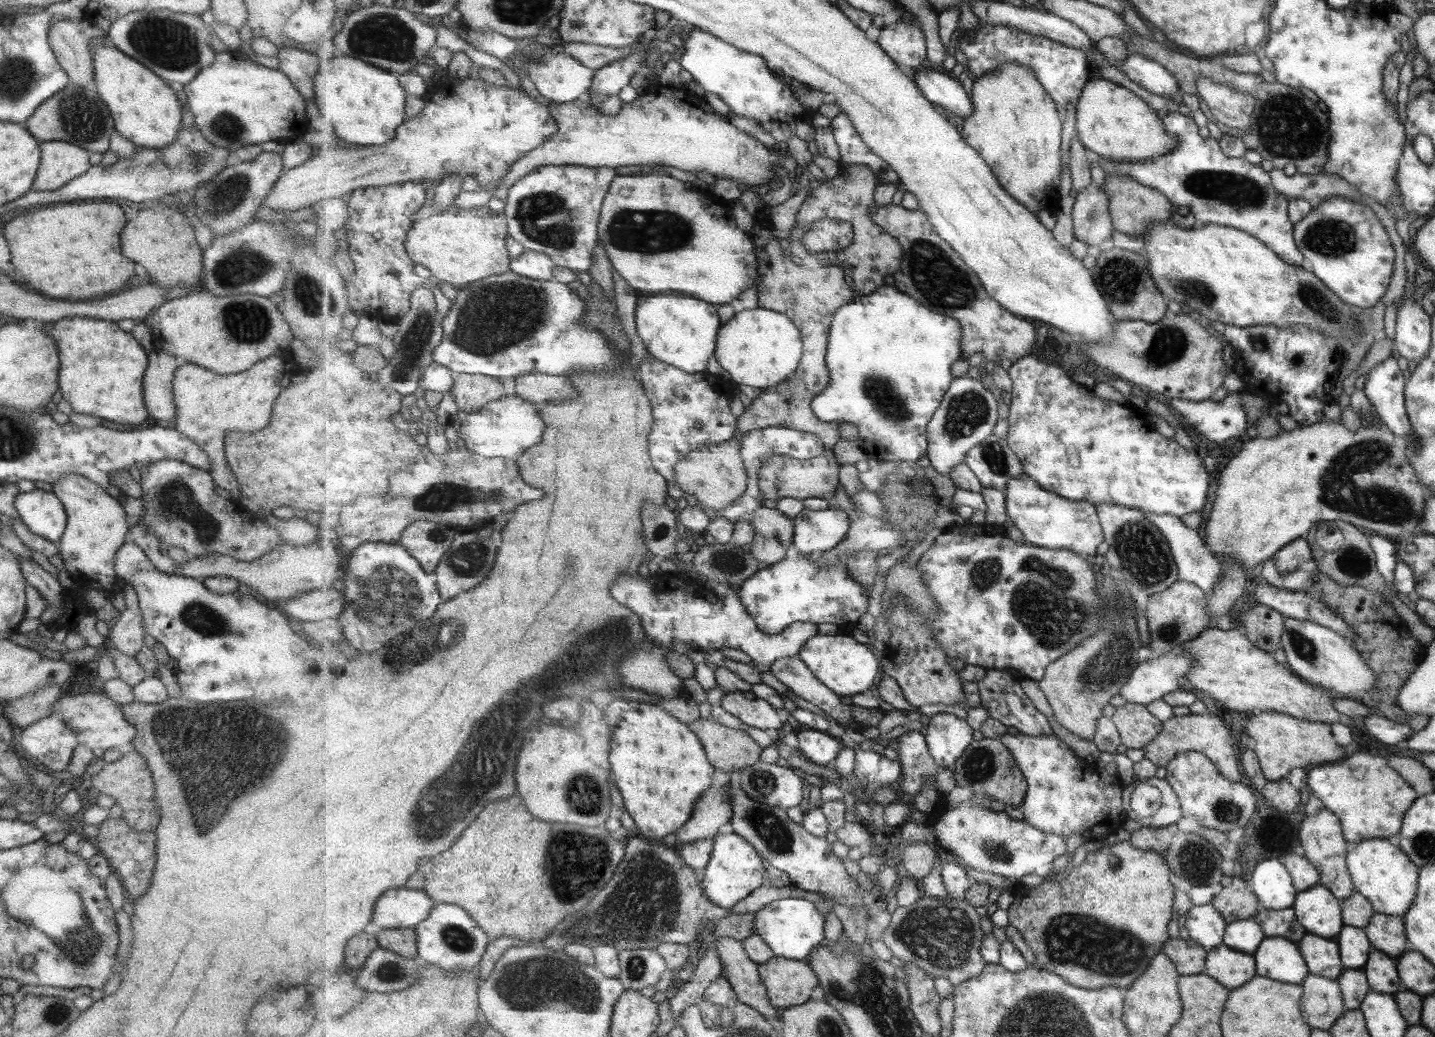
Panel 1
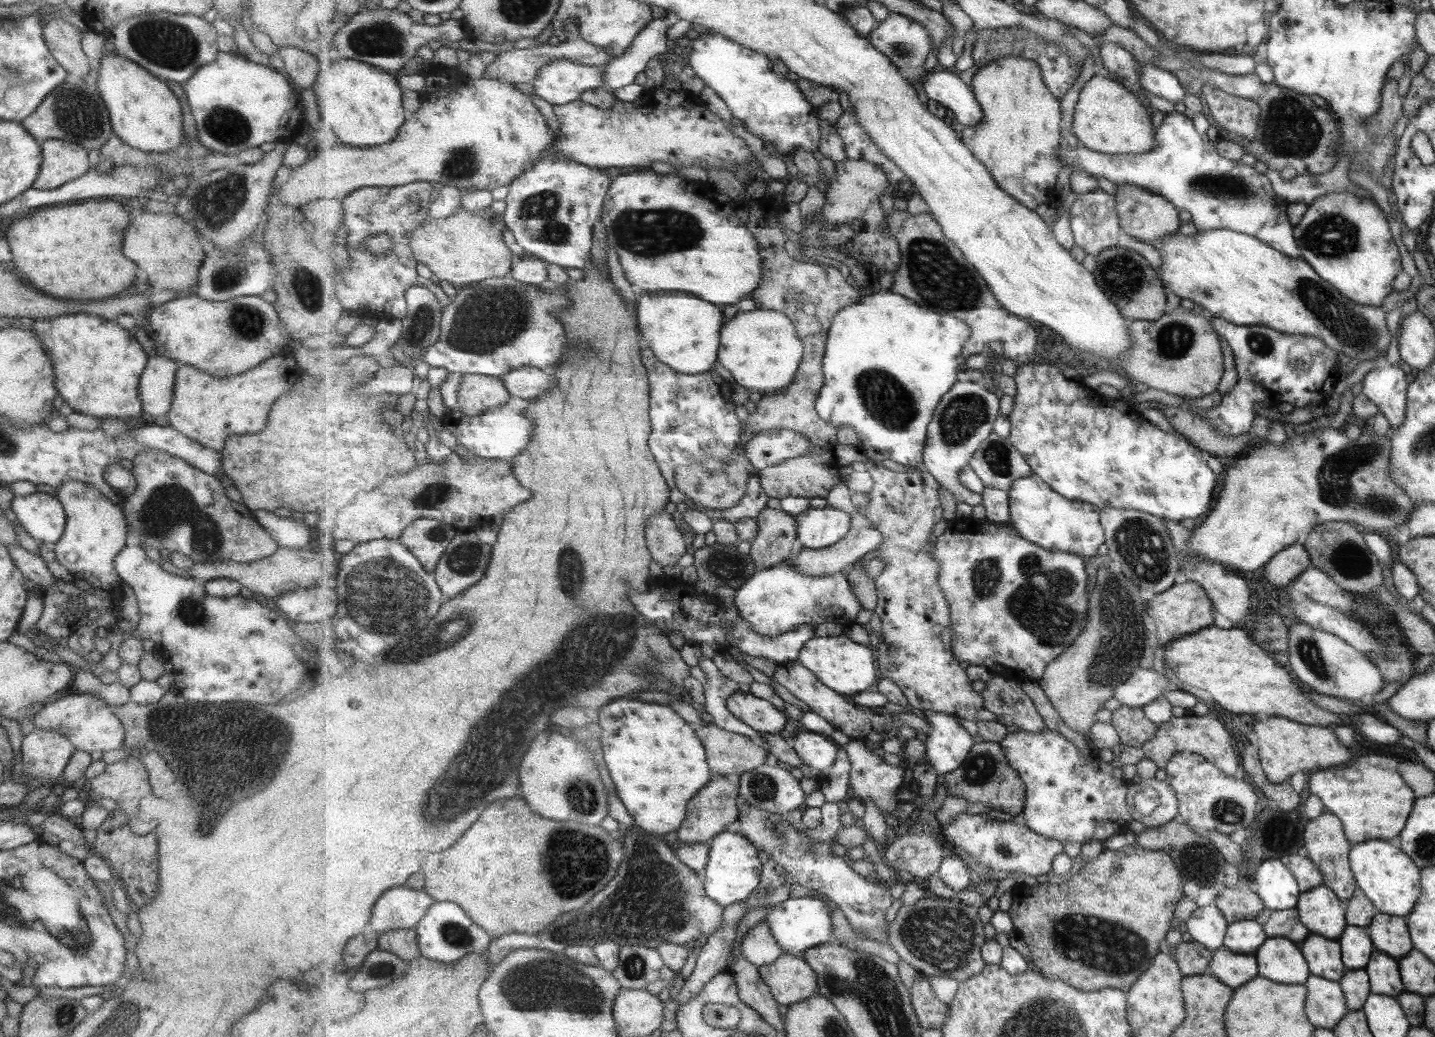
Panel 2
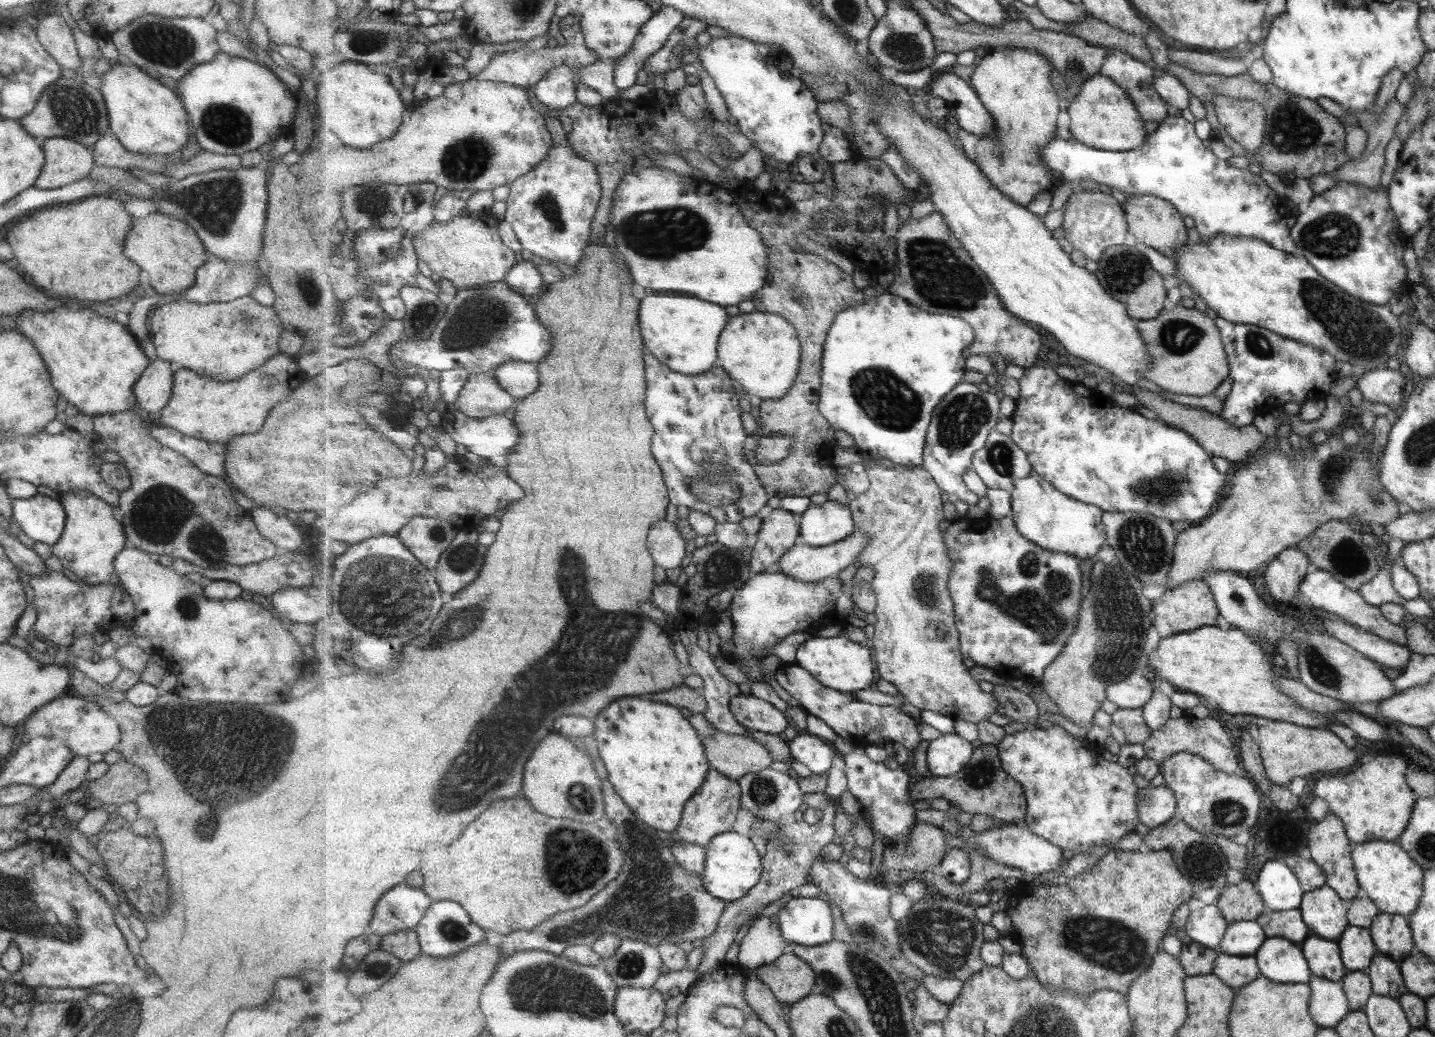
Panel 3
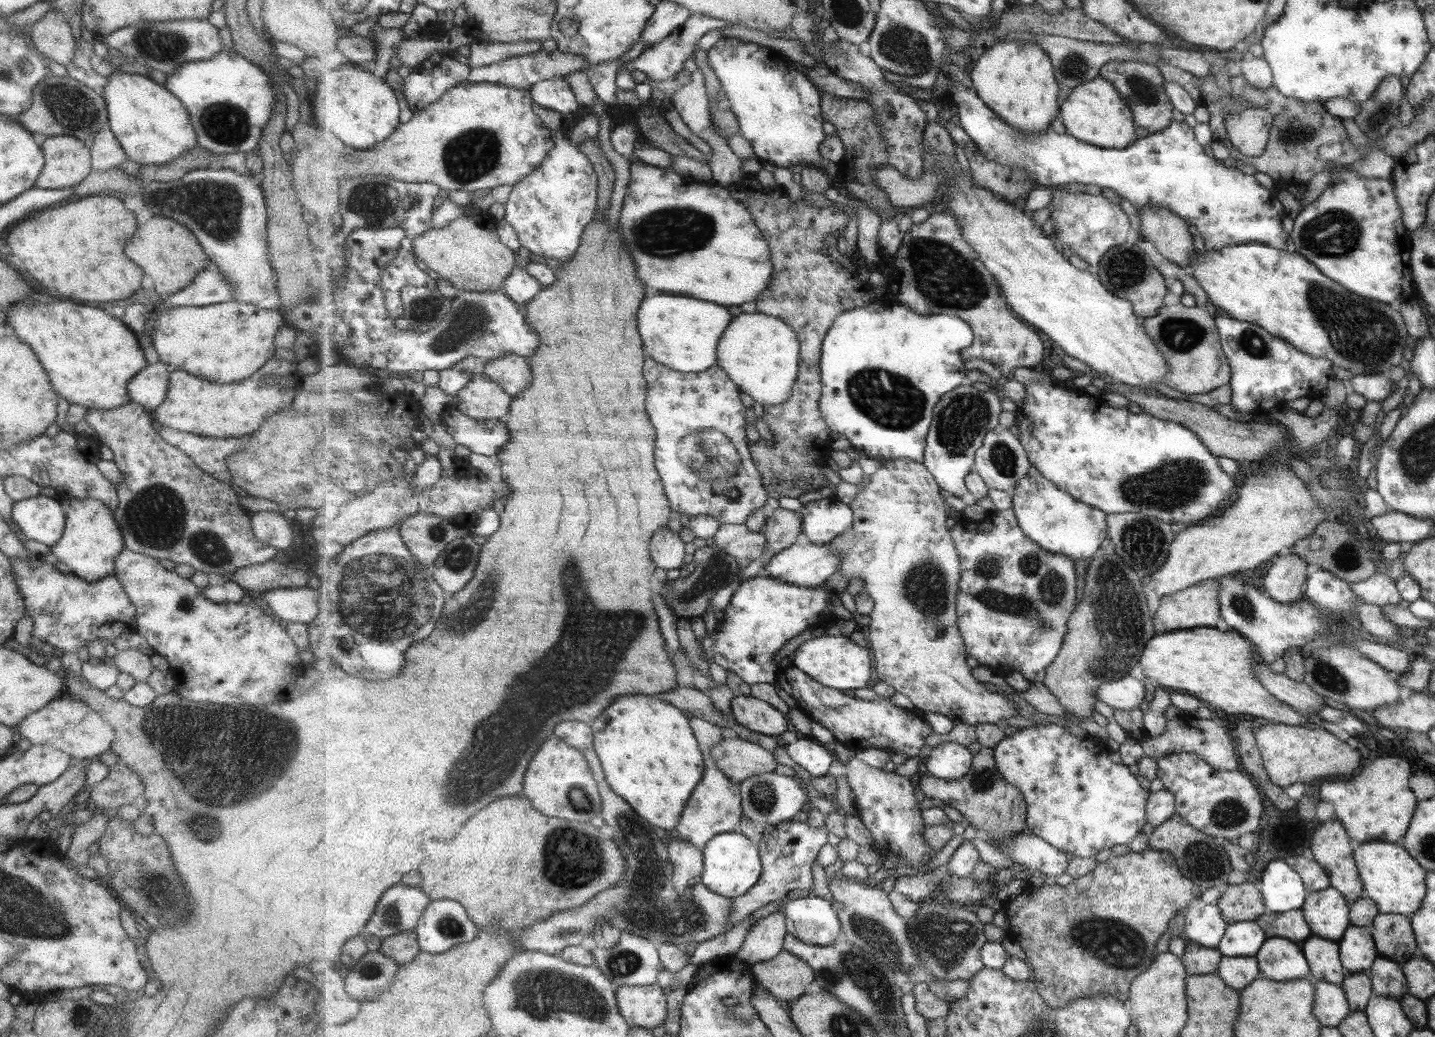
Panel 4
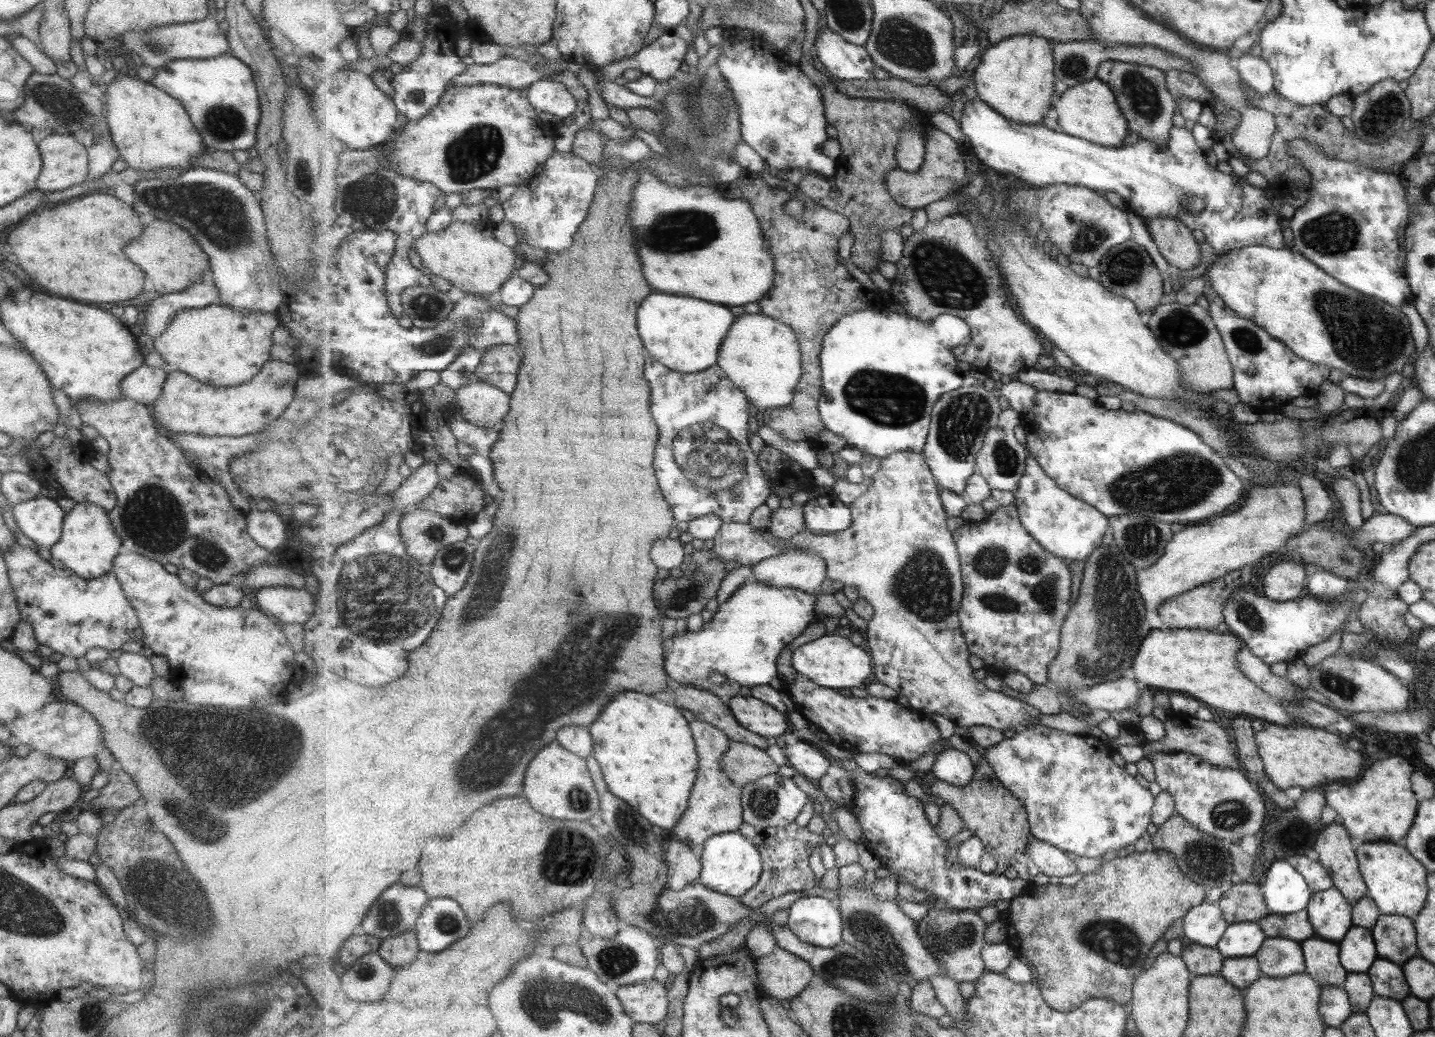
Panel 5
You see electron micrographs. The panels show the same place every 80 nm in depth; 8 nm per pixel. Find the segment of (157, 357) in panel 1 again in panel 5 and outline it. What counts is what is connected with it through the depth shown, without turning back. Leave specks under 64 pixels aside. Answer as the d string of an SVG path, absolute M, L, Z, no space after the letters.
M141 363L134 371L119 381L123 397L127 397L145 406L151 406L158 397L167 373L161 367L150 367Z

